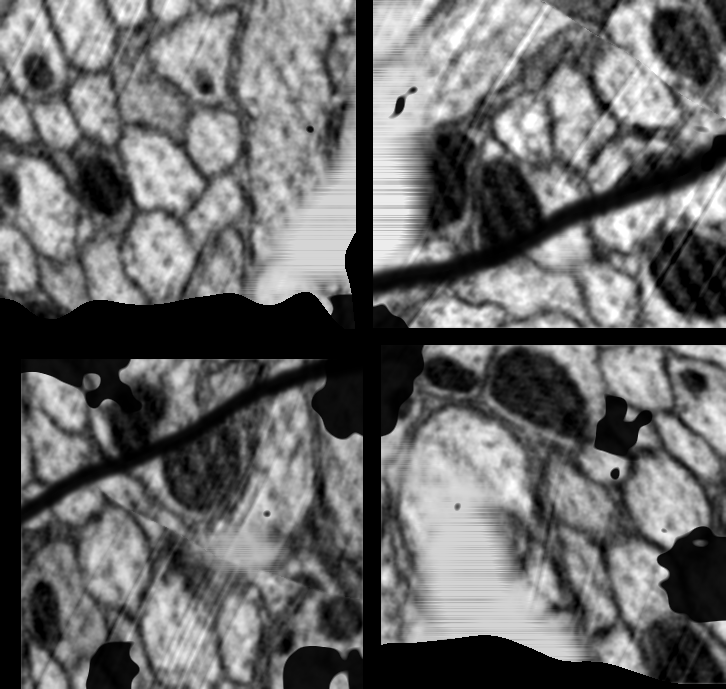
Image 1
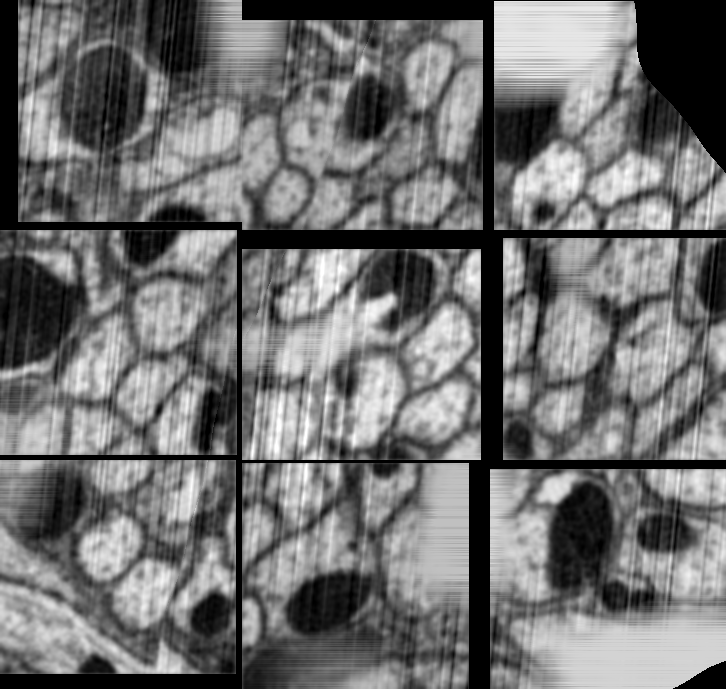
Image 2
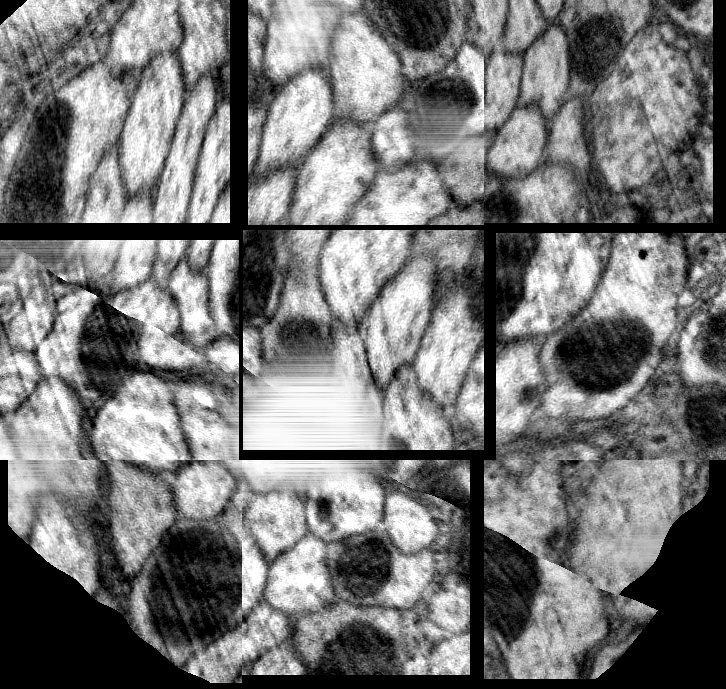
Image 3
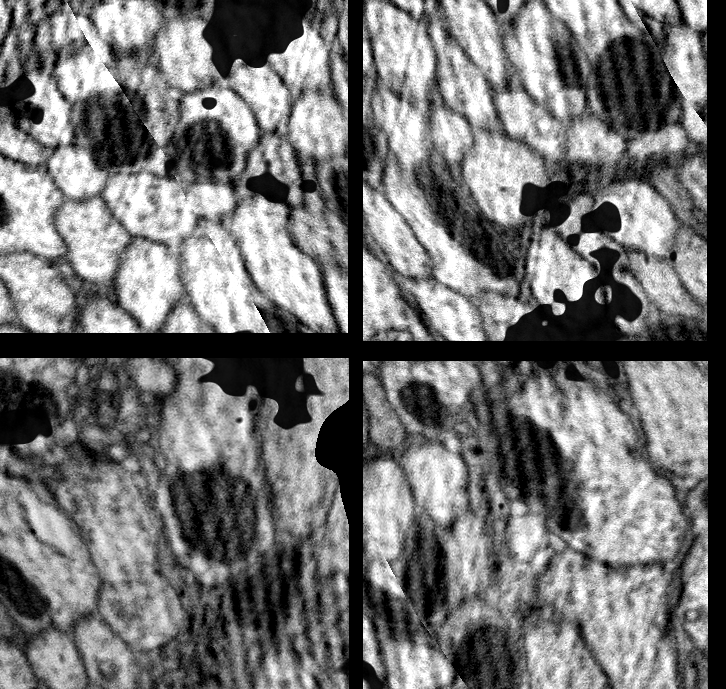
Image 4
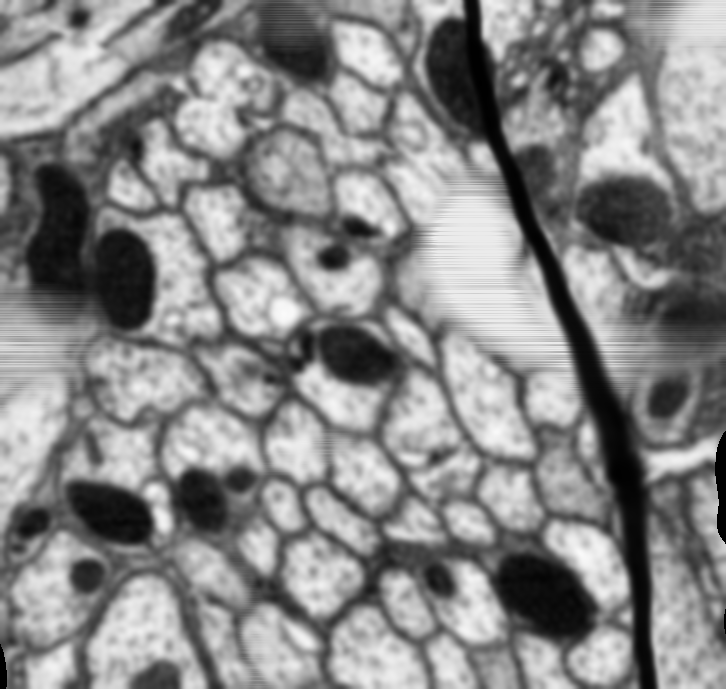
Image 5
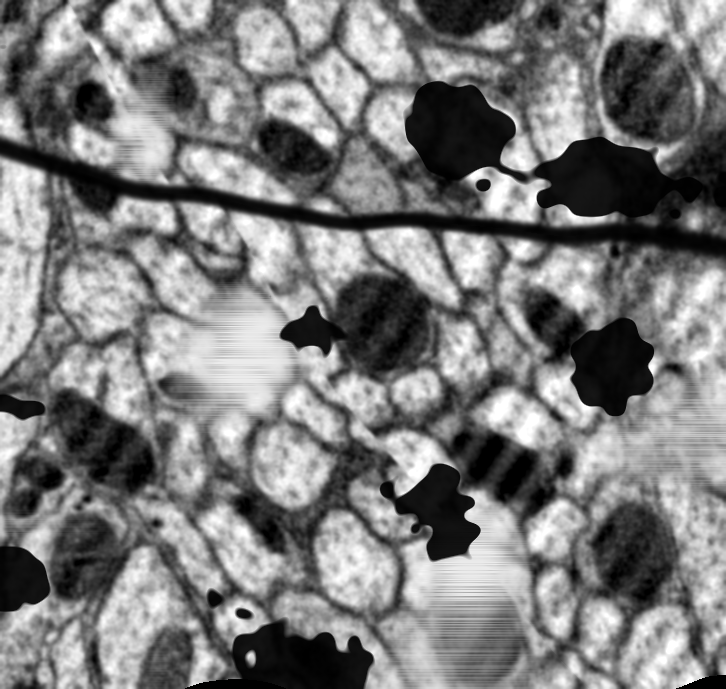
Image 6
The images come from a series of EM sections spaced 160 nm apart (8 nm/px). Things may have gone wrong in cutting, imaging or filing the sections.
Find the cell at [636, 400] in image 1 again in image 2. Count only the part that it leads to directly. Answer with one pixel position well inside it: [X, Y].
[433, 415]

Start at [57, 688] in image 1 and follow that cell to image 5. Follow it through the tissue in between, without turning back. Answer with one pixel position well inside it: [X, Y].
[410, 333]

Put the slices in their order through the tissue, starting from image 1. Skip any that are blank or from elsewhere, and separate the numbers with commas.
1, 5, 2, 6, 4, 3

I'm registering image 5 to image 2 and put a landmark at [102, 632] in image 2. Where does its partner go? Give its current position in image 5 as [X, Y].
[130, 30]

